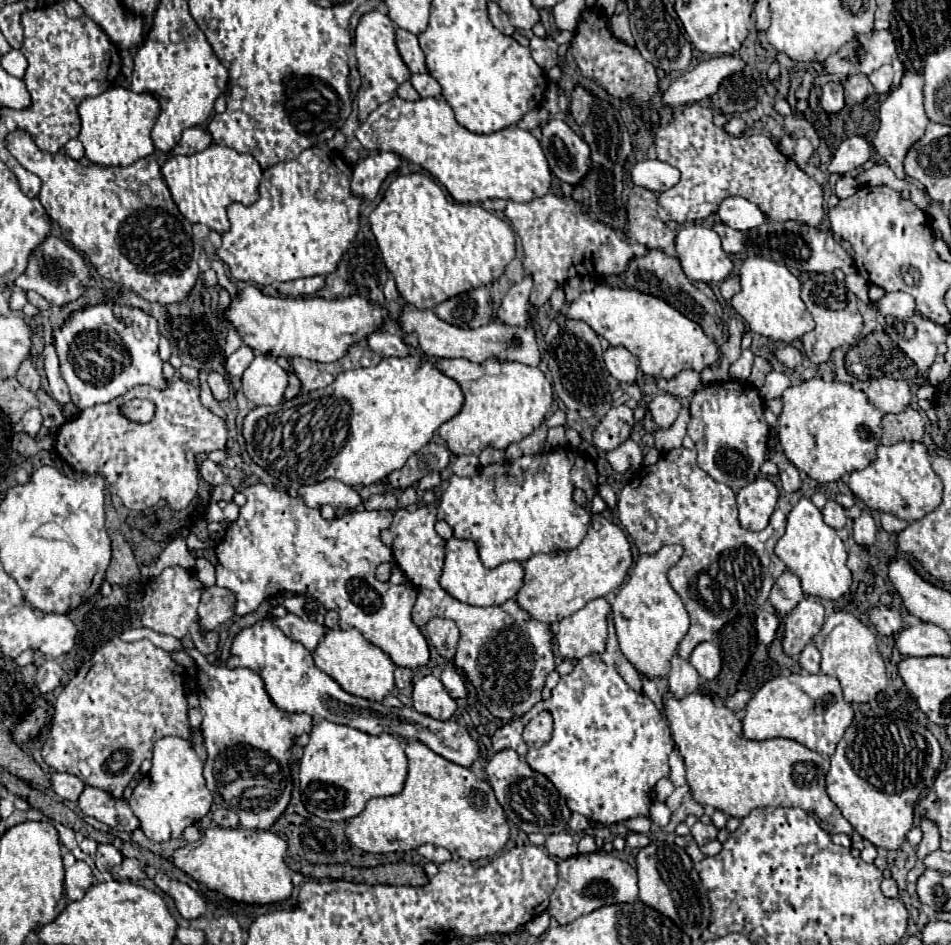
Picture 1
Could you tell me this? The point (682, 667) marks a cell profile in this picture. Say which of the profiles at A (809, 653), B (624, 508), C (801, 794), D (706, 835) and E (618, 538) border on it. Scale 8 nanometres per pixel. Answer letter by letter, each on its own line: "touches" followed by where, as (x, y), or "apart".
A: apart
B: touches (681, 656)
C: touches (677, 696)
D: apart
E: apart

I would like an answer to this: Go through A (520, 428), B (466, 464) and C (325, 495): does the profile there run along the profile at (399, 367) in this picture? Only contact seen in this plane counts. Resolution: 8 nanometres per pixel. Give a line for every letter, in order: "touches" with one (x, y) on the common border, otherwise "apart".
A: touches (460, 390)
B: apart
C: touches (329, 478)

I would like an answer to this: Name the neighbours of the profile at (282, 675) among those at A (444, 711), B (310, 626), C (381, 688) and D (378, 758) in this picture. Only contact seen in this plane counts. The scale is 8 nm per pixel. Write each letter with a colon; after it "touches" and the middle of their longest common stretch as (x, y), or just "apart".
A: touches (428, 714)
B: touches (287, 636)
C: touches (340, 684)
D: touches (358, 729)

